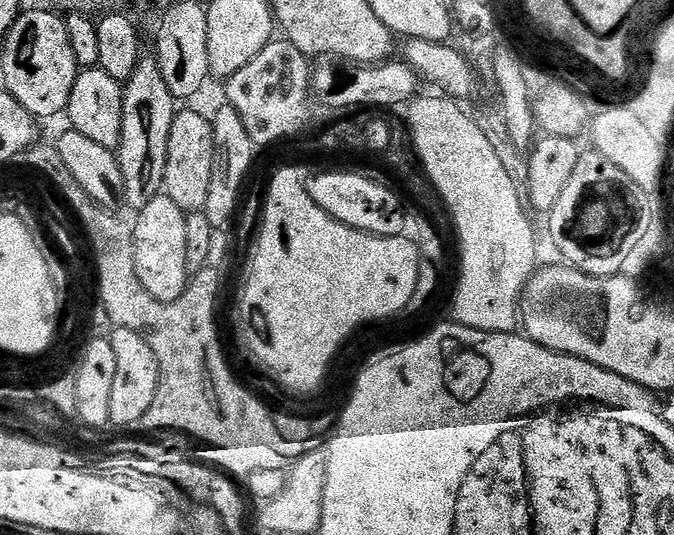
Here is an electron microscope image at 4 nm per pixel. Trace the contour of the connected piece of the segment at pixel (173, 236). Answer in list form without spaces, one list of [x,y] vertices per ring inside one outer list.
[[[157,194],[142,209],[132,228],[136,277],[156,300],[176,300],[182,297],[189,284],[190,273],[186,262],[186,222],[189,213],[168,196]]]

